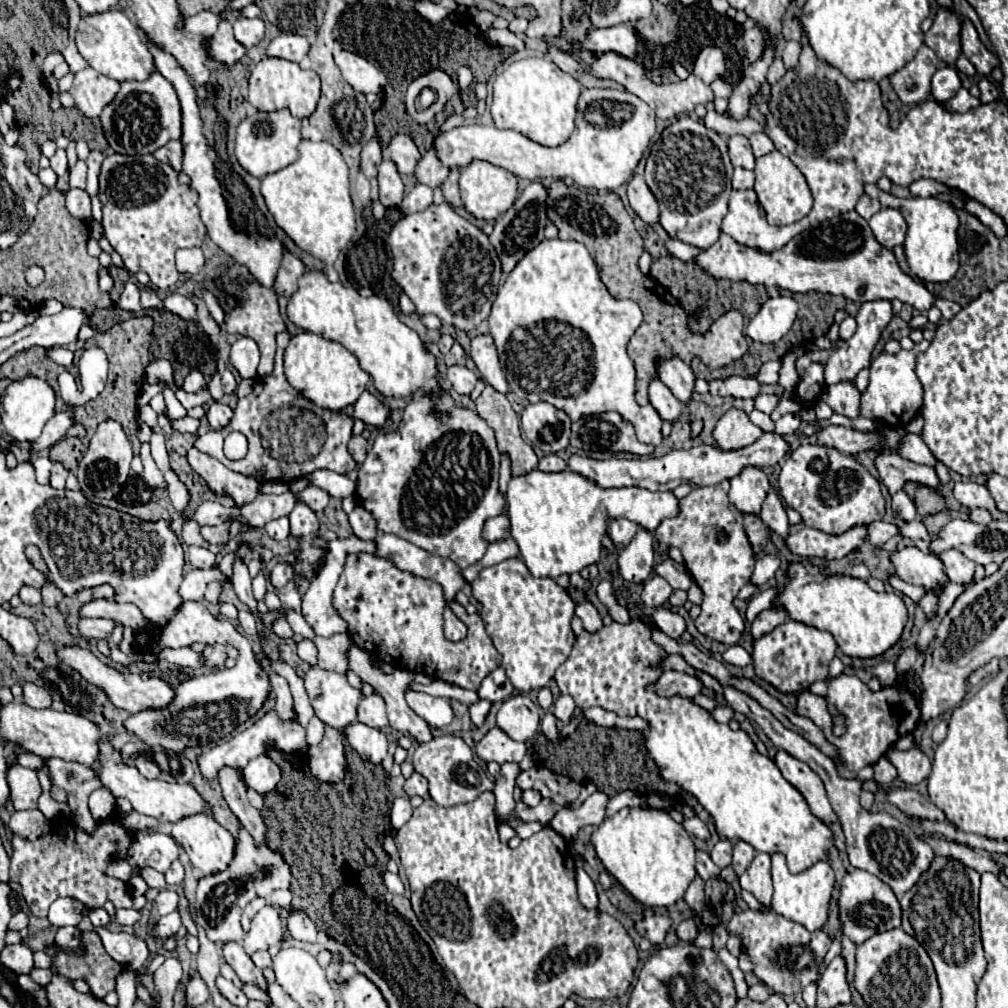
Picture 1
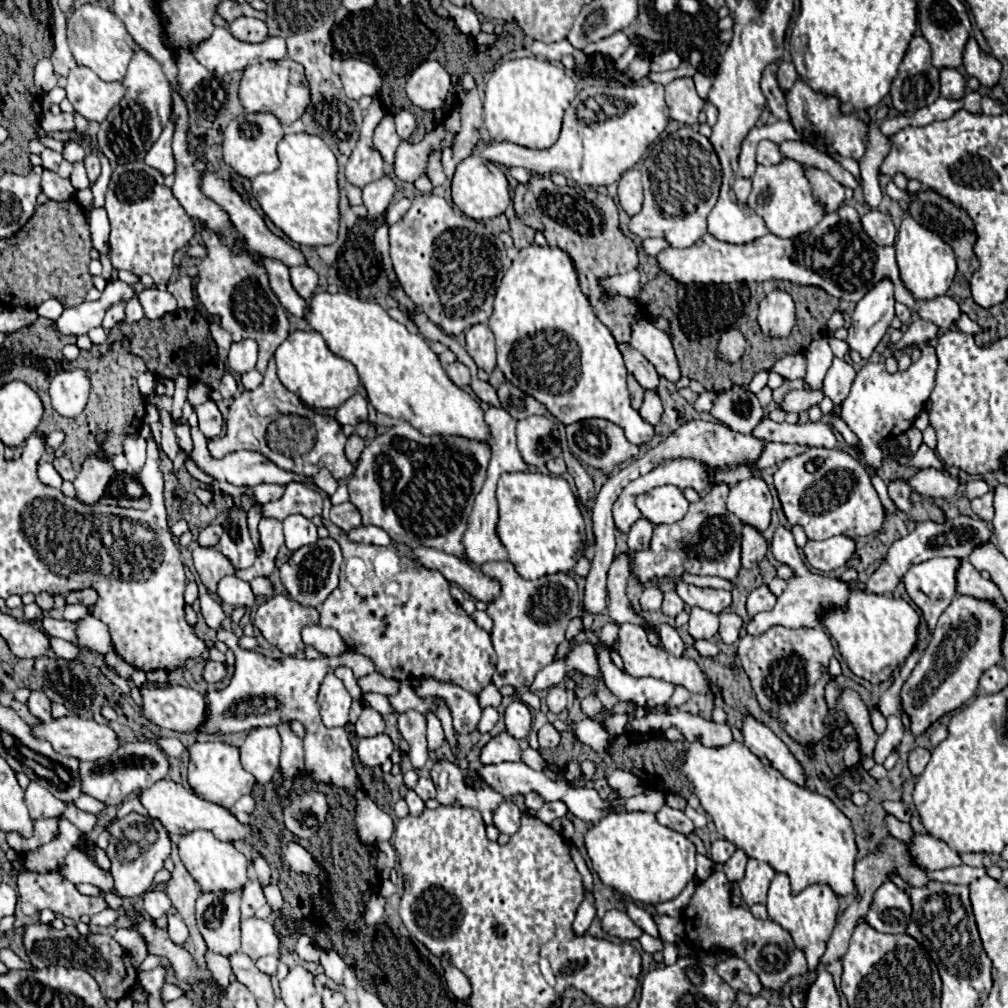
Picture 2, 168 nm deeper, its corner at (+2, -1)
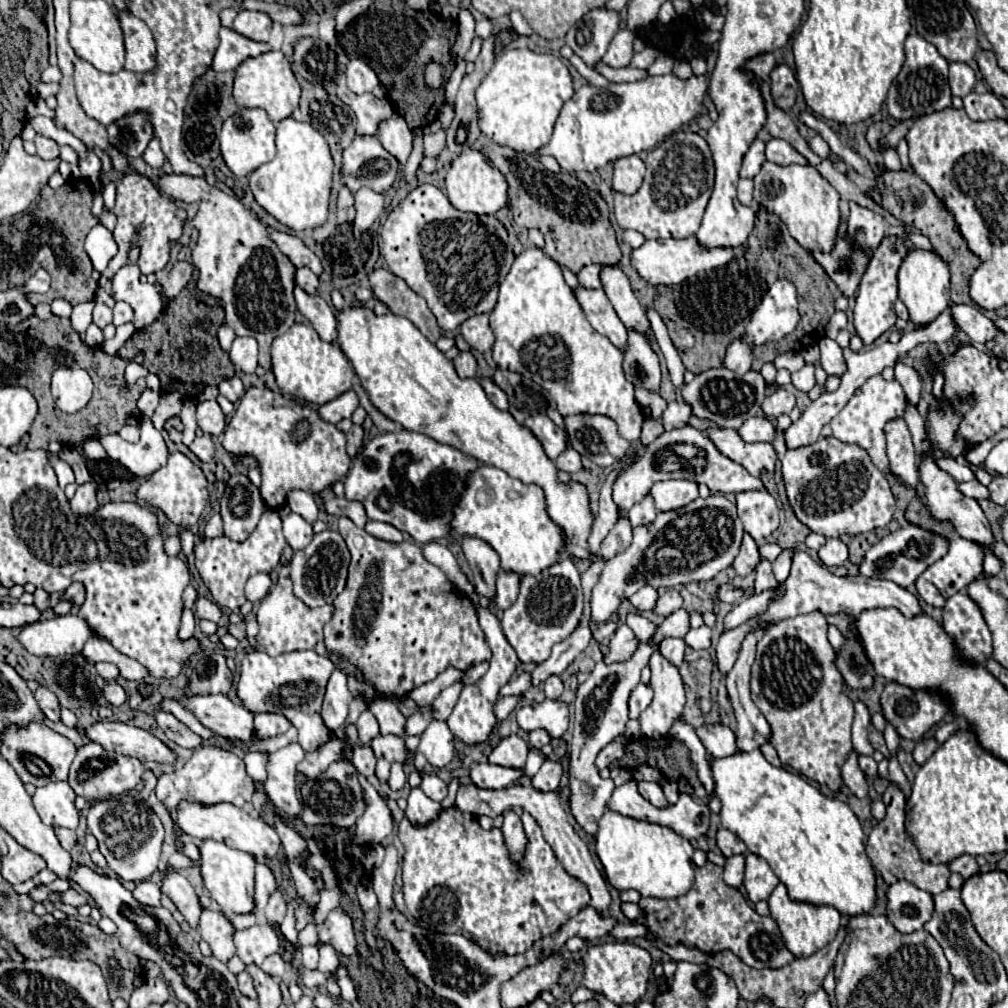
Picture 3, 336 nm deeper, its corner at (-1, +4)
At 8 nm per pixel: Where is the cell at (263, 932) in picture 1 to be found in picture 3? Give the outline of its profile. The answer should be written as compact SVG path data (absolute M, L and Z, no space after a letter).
M263 923L237 931L235 945L237 945L237 955L241 957L243 963L261 965L265 957L277 953L279 937L269 923Z

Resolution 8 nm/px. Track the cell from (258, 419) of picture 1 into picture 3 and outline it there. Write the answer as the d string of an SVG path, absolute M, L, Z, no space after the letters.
M251 387L245 391L236 406L235 415L225 427L223 447L229 453L247 453L259 461L263 479L261 495L271 509L283 507L285 495L291 489L319 493L341 481L351 467L343 431L323 421L315 409L270 389Z

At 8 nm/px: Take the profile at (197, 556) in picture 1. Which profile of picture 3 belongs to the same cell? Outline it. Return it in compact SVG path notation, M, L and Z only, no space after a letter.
M269 509L261 515L257 529L243 543L229 541L227 537L201 539L195 545L195 567L197 567L203 583L209 587L217 605L229 607L229 609L239 609L247 601L245 599L247 579L255 573L271 573L279 565L285 545L287 545L287 541L283 537L283 523L281 523L277 511Z

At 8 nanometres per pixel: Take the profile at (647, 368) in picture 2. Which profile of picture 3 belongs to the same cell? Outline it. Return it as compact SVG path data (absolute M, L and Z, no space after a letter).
M577 289L575 291L589 323L609 341L619 347L621 351L627 351L627 327L623 321L615 315L615 309L611 307L611 301L607 299L605 291L601 289Z

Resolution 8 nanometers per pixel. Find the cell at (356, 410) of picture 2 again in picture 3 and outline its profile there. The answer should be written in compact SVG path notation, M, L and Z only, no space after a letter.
M351 389L343 395L339 395L337 399L325 403L323 407L319 407L319 415L323 415L323 419L327 419L329 423L339 423L345 417L351 417L353 411L359 407L359 397L357 393Z

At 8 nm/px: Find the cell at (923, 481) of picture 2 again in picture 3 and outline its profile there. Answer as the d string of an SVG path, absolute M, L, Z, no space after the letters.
M967 481L967 483L957 483L957 489L967 495L967 497L973 497L973 499L987 499L989 497L989 491L987 487L983 487L979 481Z

